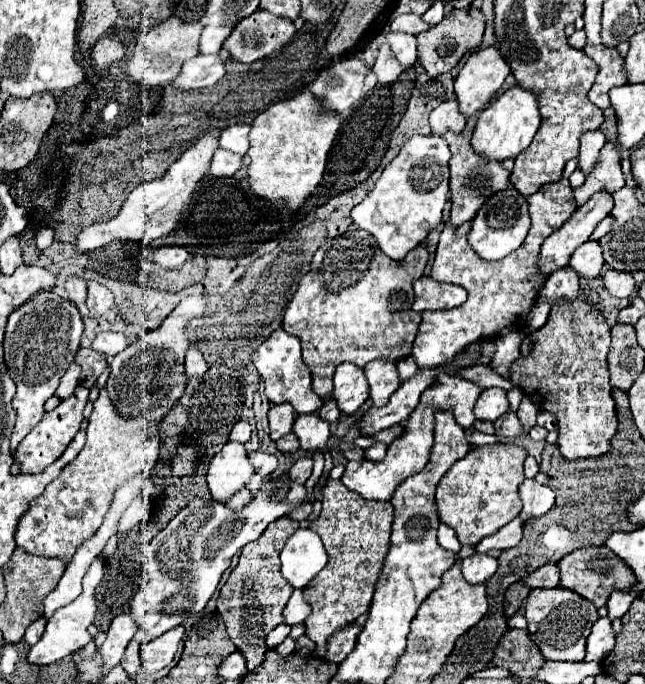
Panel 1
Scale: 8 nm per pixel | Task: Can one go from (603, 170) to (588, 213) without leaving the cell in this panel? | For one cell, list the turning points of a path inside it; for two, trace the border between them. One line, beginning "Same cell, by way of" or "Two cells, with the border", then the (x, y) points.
Two cells, with the border (578, 207), (581, 207), (591, 196), (598, 193), (612, 193)

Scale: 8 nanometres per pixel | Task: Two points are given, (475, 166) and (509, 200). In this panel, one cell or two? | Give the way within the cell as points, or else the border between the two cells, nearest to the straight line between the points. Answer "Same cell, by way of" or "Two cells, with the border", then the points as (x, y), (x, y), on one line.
Two cells, with the border (472, 221), (475, 219), (477, 212), (483, 207), (483, 204), (491, 196), (508, 190), (511, 186)

